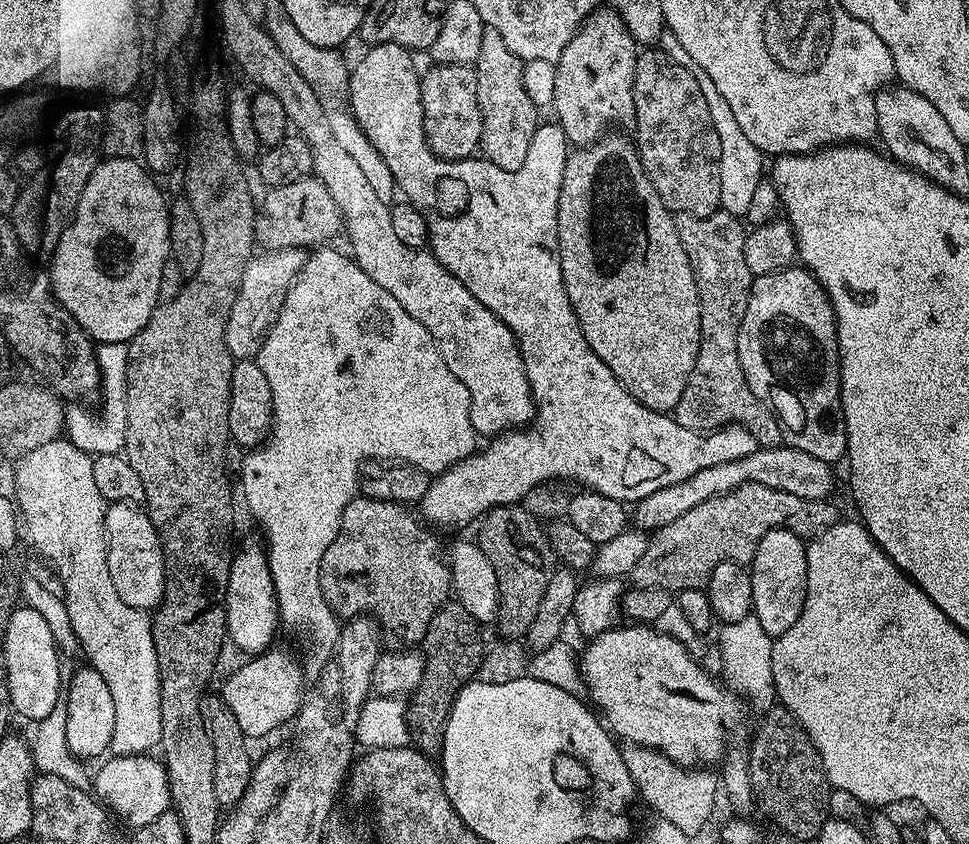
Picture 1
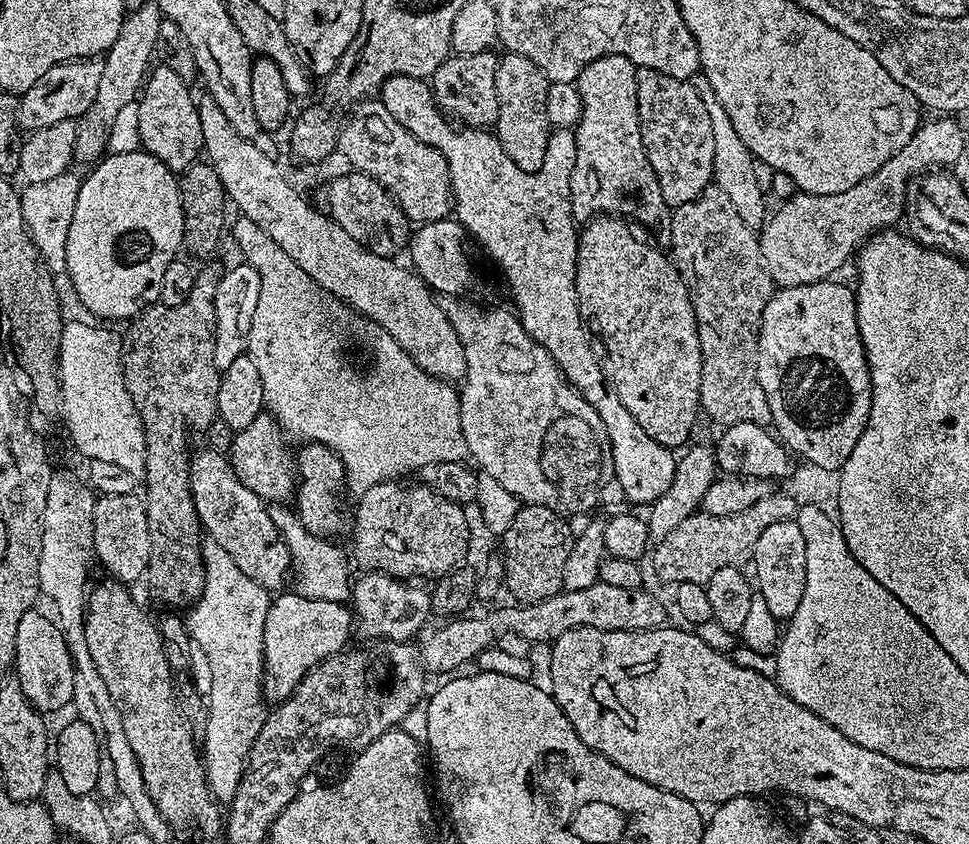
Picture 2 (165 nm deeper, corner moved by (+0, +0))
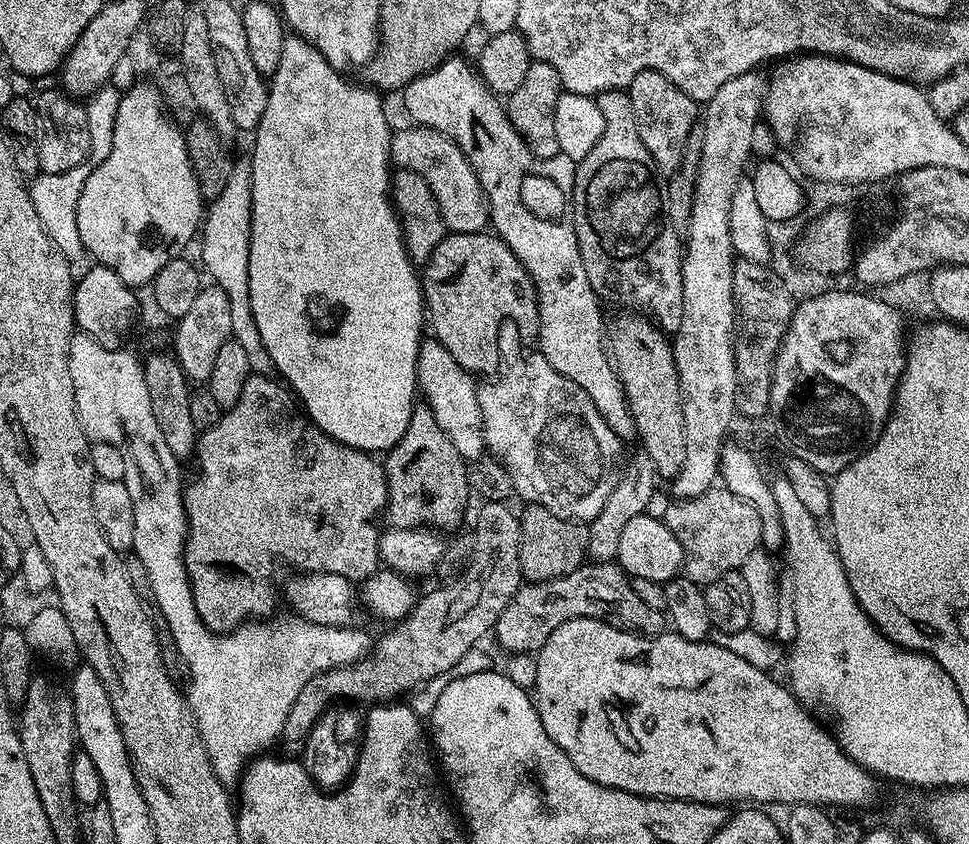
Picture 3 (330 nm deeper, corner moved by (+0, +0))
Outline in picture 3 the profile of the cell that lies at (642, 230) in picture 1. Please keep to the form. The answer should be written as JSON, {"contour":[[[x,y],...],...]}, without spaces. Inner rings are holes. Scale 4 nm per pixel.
{"contour":[[[628,310],[620,315],[624,315],[624,316],[618,317],[617,320],[613,322],[613,324],[612,324],[612,321],[610,324],[610,356],[611,356],[611,359],[614,361],[614,367],[616,370],[616,374],[617,374],[617,376],[619,376],[621,384],[624,385],[624,392],[628,396],[628,409],[632,412],[632,422],[634,425],[635,435],[637,435],[637,434],[640,435],[641,440],[644,442],[644,444],[642,444],[643,451],[648,452],[650,454],[650,458],[653,460],[654,463],[656,463],[656,470],[657,470],[659,479],[661,481],[665,480],[665,482],[671,482],[676,479],[678,470],[682,470],[682,464],[684,462],[686,462],[686,426],[684,425],[684,419],[682,418],[682,394],[680,393],[680,379],[678,378],[678,370],[676,369],[676,362],[674,360],[674,354],[672,353],[672,340],[669,339],[669,337],[666,335],[664,329],[661,328],[660,325],[657,324],[655,320],[649,318],[647,315],[641,314],[639,311]]]}

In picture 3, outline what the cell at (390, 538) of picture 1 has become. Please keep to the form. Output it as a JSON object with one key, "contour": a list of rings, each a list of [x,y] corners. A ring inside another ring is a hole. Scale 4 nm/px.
{"contour":[[[420,406],[413,411],[406,434],[402,434],[399,442],[388,449],[383,465],[388,476],[386,520],[391,527],[427,526],[433,530],[456,530],[463,525],[460,523],[464,520],[470,497],[469,467],[427,407]]]}

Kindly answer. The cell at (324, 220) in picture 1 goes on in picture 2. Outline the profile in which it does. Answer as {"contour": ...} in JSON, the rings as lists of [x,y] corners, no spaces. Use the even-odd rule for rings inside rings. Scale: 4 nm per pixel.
{"contour":[[[353,170],[346,172],[345,176],[336,176],[329,184],[321,186],[319,203],[323,211],[363,248],[379,256],[399,257],[410,239],[410,221],[406,214],[402,214],[392,195],[373,177]]]}

